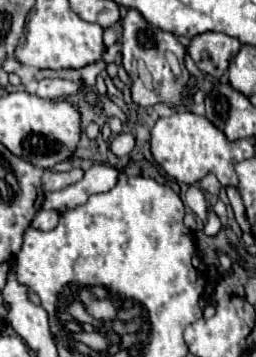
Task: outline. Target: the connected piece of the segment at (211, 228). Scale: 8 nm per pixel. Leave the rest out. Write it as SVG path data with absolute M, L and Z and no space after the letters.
M209 210L209 214L207 214L207 222L205 222L205 226L203 226L203 232L205 232L207 236L215 236L215 234L219 232L219 228L221 228L221 220L219 220L219 216L217 216L213 210Z

